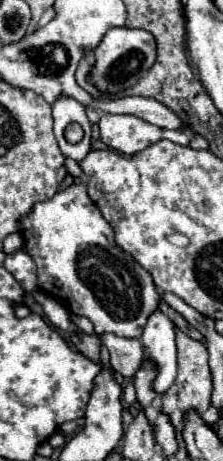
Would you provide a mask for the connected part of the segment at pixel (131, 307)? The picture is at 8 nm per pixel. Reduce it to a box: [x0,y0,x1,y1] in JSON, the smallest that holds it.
[22,185,160,337]

